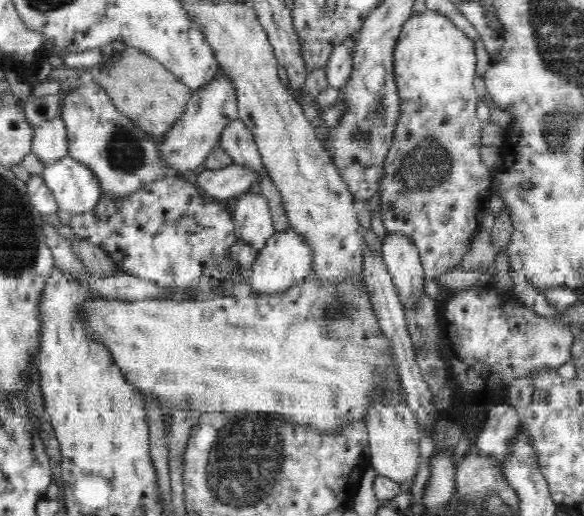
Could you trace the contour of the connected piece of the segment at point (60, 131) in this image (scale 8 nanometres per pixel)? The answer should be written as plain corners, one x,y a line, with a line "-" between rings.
59,115
35,127
30,149
47,164
65,157
68,154
69,138
63,116

